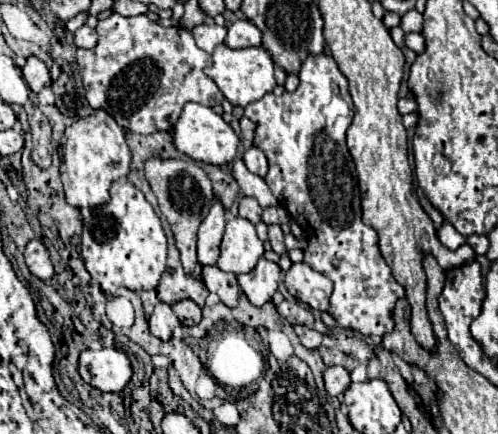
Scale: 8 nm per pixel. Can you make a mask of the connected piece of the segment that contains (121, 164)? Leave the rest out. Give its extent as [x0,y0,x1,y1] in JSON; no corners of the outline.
[58,110,130,208]

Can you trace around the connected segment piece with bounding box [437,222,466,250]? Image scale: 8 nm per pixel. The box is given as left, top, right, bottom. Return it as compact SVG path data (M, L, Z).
M444 222L444 226L437 231L438 238L440 238L440 242L446 246L446 248L450 248L450 250L456 250L458 246L462 246L464 242L466 242L466 238L462 236L462 234L458 234L456 230L454 230L454 226L450 226L448 222Z

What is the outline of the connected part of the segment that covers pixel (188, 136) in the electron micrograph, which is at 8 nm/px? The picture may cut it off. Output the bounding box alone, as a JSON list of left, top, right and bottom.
[170,102,240,166]

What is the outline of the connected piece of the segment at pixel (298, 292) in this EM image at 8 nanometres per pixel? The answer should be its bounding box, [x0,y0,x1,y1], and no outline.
[284,262,332,310]

